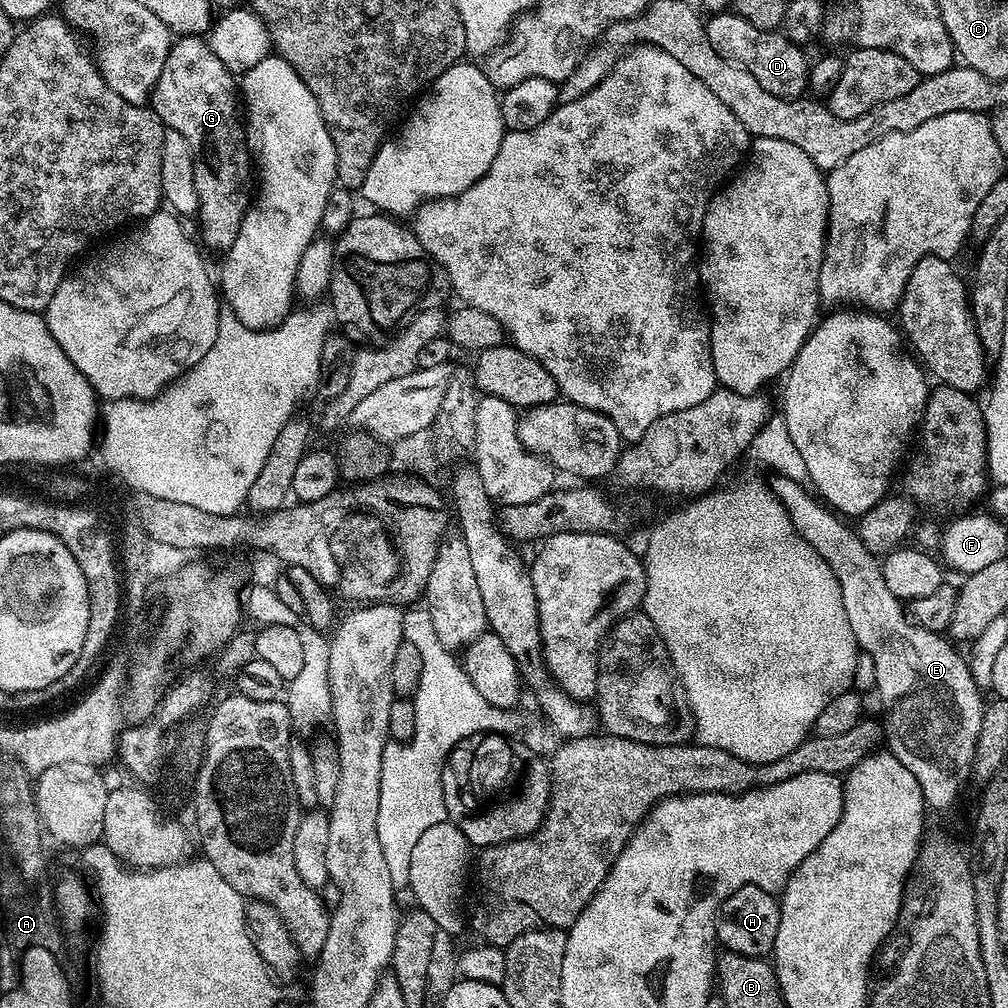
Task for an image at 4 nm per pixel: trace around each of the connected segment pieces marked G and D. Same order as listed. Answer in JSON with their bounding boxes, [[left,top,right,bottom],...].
[[150,35,254,254],[704,10,809,100]]

